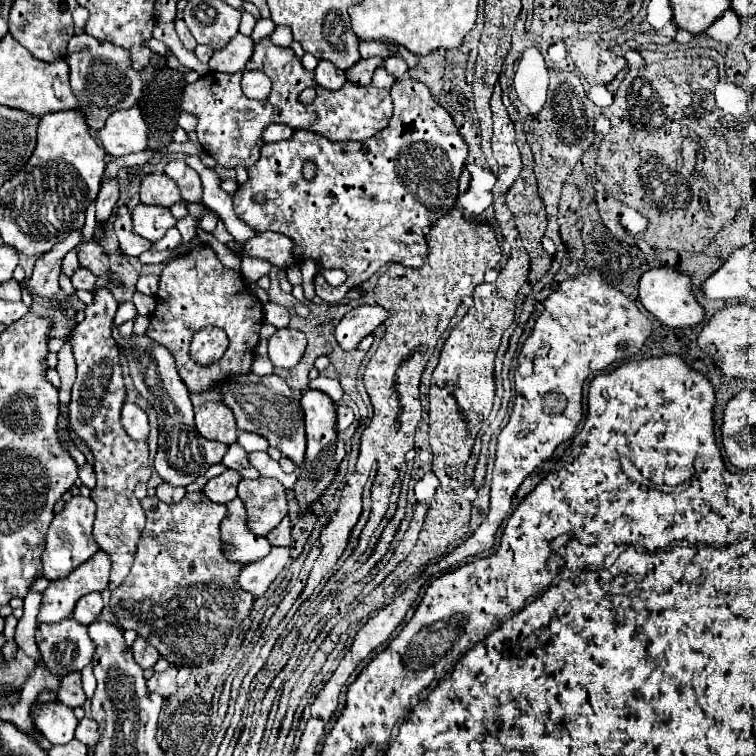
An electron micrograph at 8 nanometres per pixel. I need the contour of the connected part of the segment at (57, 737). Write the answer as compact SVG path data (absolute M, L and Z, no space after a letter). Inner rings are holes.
M58 700L50 704L34 704L32 718L50 744L68 744L74 738L74 730L78 726L78 718L74 716L72 708Z

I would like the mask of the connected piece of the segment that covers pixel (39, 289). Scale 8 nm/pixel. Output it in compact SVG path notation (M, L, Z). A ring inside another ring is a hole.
M72 232L68 238L64 238L60 244L56 244L56 248L52 248L42 258L38 258L32 278L20 282L22 288L26 288L38 296L46 296L46 298L54 296L60 288L58 276L60 276L62 258L78 244L78 238L80 238L80 232Z

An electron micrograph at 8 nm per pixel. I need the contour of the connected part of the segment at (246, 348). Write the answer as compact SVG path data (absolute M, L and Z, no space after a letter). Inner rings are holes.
M200 244L186 254L172 258L164 266L156 300L158 306L150 316L150 328L146 334L174 354L178 374L190 392L206 392L212 384L218 384L226 376L250 372L254 350L260 340L258 332L264 324L264 308L238 270L226 268L208 244ZM206 326L222 328L230 340L230 348L218 364L202 366L190 358L190 342L194 332Z

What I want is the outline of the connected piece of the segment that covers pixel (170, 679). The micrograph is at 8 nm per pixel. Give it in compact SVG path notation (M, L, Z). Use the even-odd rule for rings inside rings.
M170 666L166 672L154 672L154 676L148 680L148 690L160 696L172 696L178 690L176 666Z

